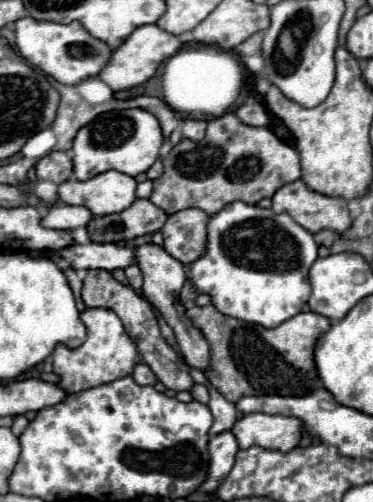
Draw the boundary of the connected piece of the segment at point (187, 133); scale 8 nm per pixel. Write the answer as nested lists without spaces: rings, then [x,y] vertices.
[[[185,119],[181,133],[183,133],[185,139],[199,141],[205,135],[205,127],[207,127],[207,121],[201,121],[201,119]]]

